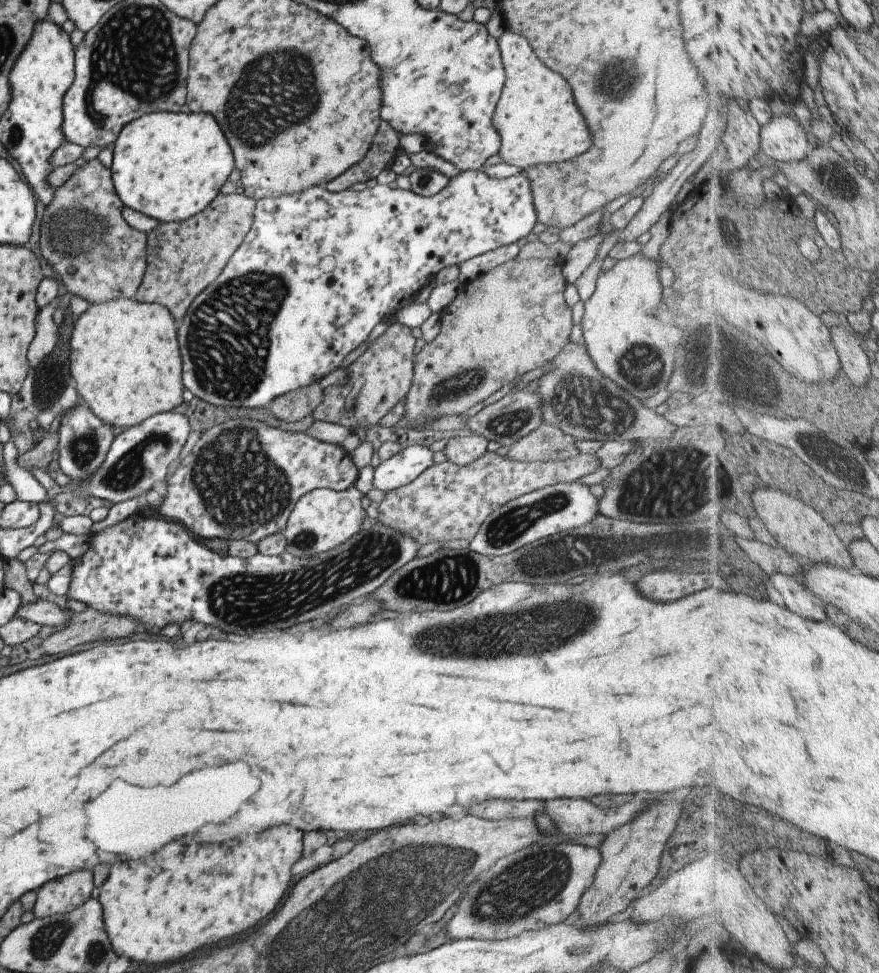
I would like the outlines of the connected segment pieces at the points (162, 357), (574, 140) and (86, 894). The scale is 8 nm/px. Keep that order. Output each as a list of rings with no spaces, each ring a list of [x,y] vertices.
[[[126,298],[111,299],[110,301],[101,301],[100,303],[91,304],[88,303],[87,308],[79,314],[77,318],[74,318],[73,327],[69,338],[69,366],[71,383],[76,390],[76,394],[83,404],[87,405],[91,412],[95,413],[103,422],[110,424],[114,431],[121,431],[135,426],[141,421],[153,416],[157,413],[175,408],[175,406],[181,404],[181,392],[183,392],[183,386],[181,386],[181,359],[180,352],[178,351],[177,335],[175,330],[177,322],[171,316],[171,313],[163,306],[157,303],[144,303],[138,300],[131,300]]]
[[[506,29],[496,39],[496,46],[504,70],[504,83],[492,114],[493,128],[500,140],[499,158],[505,164],[515,165],[519,170],[523,170],[540,164],[569,160],[585,152],[589,148],[589,132],[583,118],[579,116],[579,110],[573,104],[565,78],[547,68],[537,55],[533,54],[533,49],[524,36]]]
[[[77,870],[59,880],[49,880],[37,890],[33,916],[43,918],[72,911],[91,896],[91,890],[93,878],[89,870]]]

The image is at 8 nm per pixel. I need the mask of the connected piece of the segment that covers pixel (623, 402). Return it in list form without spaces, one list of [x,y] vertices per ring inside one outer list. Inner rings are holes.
[[[567,341],[566,345],[547,363],[545,372],[536,380],[537,389],[534,391],[540,399],[541,423],[547,423],[560,428],[564,433],[573,437],[574,441],[659,441],[671,437],[673,428],[655,409],[645,407],[637,396],[633,397],[627,391],[621,390],[616,384],[605,378],[597,370],[593,361],[586,353],[584,345]]]

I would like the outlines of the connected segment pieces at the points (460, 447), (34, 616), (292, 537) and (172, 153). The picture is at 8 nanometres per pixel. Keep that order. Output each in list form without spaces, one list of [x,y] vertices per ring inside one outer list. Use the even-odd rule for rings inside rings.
[[[468,432],[466,436],[457,435],[447,438],[441,452],[449,462],[462,467],[484,455],[487,442],[488,440],[485,437]]]
[[[36,600],[30,603],[21,603],[14,612],[13,618],[31,621],[39,626],[54,626],[65,620],[65,613],[70,614],[72,621],[73,612],[67,608],[59,608],[51,601]]]
[[[351,486],[342,491],[313,489],[297,499],[287,517],[282,535],[286,540],[285,552],[294,557],[310,557],[327,552],[351,538],[363,518],[361,493]]]
[[[150,112],[129,121],[111,145],[110,177],[117,198],[158,222],[181,222],[201,212],[219,194],[219,188],[234,168],[230,146],[209,113]]]

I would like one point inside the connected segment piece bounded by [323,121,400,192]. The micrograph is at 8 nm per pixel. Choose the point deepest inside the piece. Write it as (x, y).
(383, 149)

